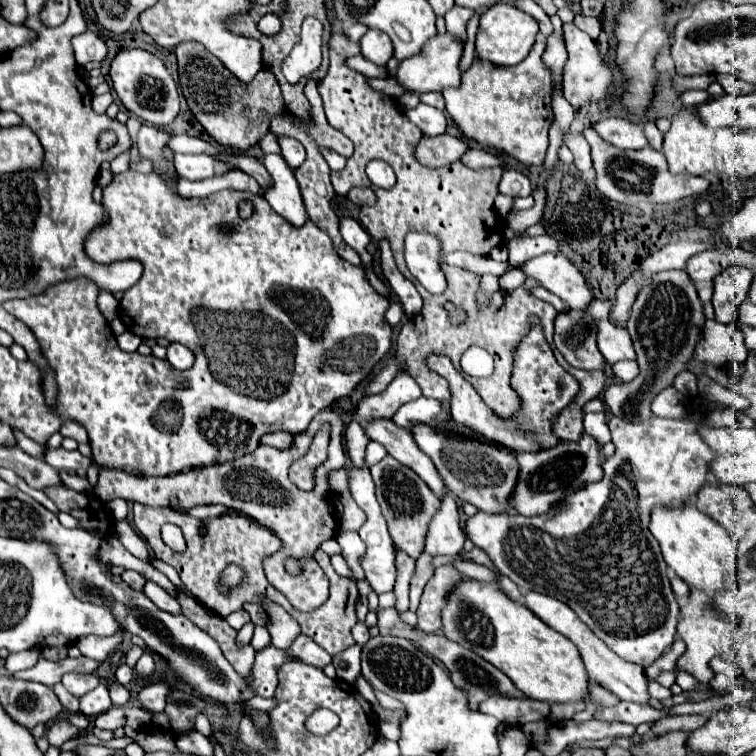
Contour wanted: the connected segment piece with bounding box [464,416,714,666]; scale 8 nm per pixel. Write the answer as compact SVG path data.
M652 416L650 420L632 424L622 418L612 418L608 426L616 452L604 460L604 478L600 482L586 484L584 488L568 494L558 508L542 516L524 518L478 512L466 520L464 534L520 588L562 600L600 640L604 640L612 652L628 662L650 666L672 646L680 612L666 576L660 546L648 530L650 510L658 504L680 506L688 502L690 496L706 482L708 464L714 460L714 452L700 440L696 434L696 422L690 420L666 420Z

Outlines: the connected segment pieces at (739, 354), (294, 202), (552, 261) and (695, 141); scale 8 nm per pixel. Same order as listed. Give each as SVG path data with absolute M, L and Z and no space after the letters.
M706 320L702 340L696 348L696 360L688 366L688 370L700 376L702 362L724 366L728 362L742 364L744 360L746 360L746 348L742 330L734 324L720 324L716 320Z
M266 154L262 164L274 178L274 186L264 192L264 198L274 211L284 216L292 226L300 228L306 222L306 210L294 178L294 170L280 154Z
M542 254L540 258L528 260L520 266L520 270L574 308L586 308L588 300L592 300L590 288L586 286L582 274L562 254Z
M680 110L672 118L670 130L664 134L664 156L668 160L668 168L672 174L692 174L692 176L706 176L716 168L716 152L714 152L714 130L700 124L694 110Z

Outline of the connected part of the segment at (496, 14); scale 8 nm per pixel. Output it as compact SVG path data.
M500 2L482 12L480 26L476 32L476 58L492 62L496 66L514 66L528 56L528 52L536 42L536 34L538 34L538 24L532 16L520 12L510 4Z

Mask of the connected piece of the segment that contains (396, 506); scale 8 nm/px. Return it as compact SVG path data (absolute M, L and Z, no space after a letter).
M392 456L382 458L370 470L372 470L374 484L376 484L376 498L382 506L382 514L386 516L388 530L390 530L394 544L400 550L404 550L406 554L410 554L412 558L418 558L424 548L424 536L426 536L428 522L440 508L438 496L428 488L428 484L424 484L424 480L420 480L420 476L416 476L412 470L404 468Z

